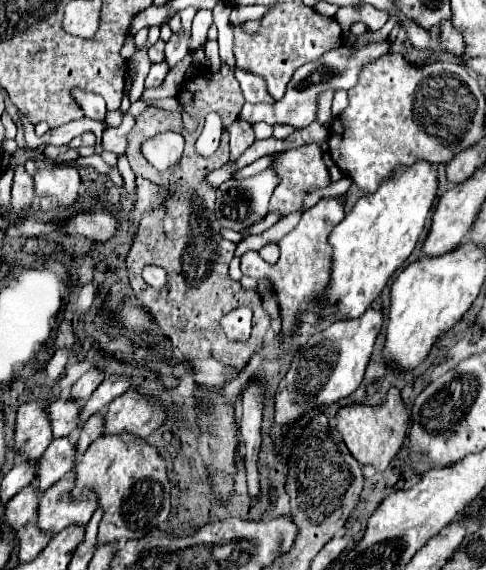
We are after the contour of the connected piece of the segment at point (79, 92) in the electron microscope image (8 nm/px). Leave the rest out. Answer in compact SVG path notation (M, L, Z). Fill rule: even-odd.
M75 87L75 91L71 91L71 97L75 99L75 103L79 103L79 107L85 113L85 117L103 121L103 117L105 117L105 101L99 95Z

